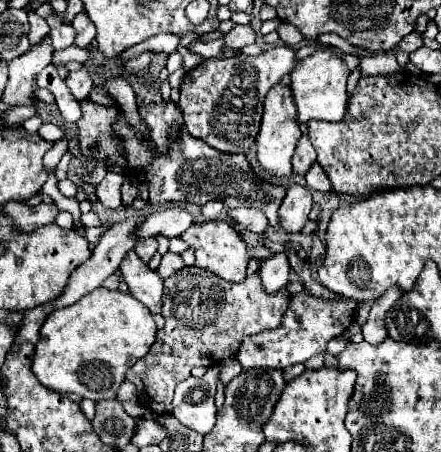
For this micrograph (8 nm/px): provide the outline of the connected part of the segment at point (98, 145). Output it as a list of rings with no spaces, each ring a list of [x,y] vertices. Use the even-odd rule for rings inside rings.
[[[91,99],[81,101],[83,117],[79,119],[79,145],[87,159],[87,163],[103,161],[103,157],[111,157],[121,153],[119,139],[113,135],[113,121],[117,111],[111,107],[95,105]]]

